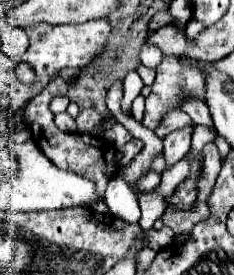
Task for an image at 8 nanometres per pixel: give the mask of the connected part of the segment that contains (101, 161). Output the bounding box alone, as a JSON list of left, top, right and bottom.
[23,77,117,199]

